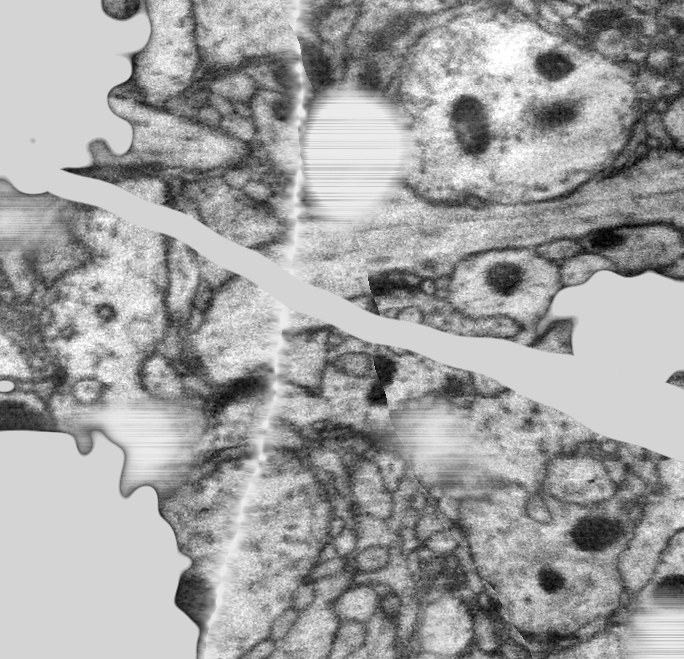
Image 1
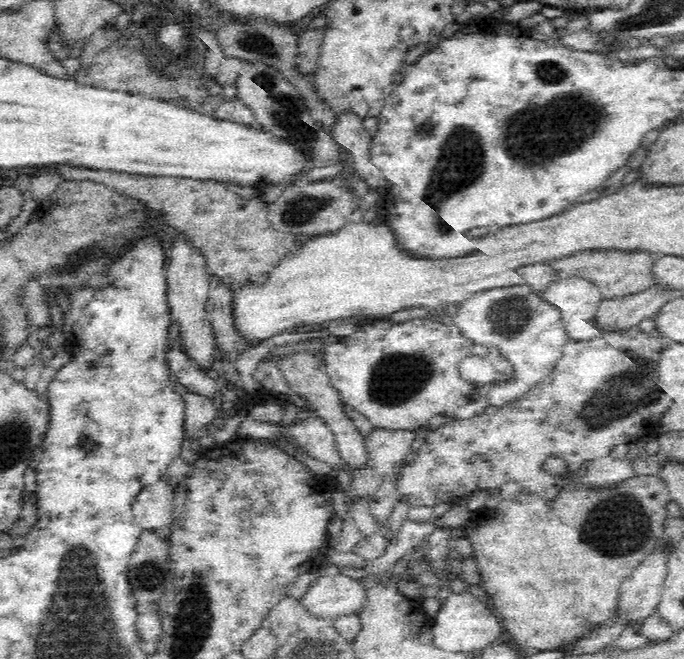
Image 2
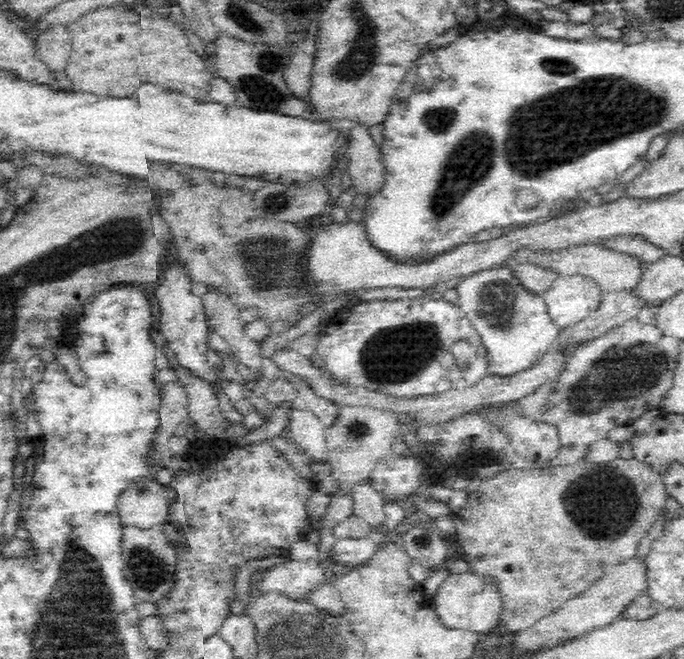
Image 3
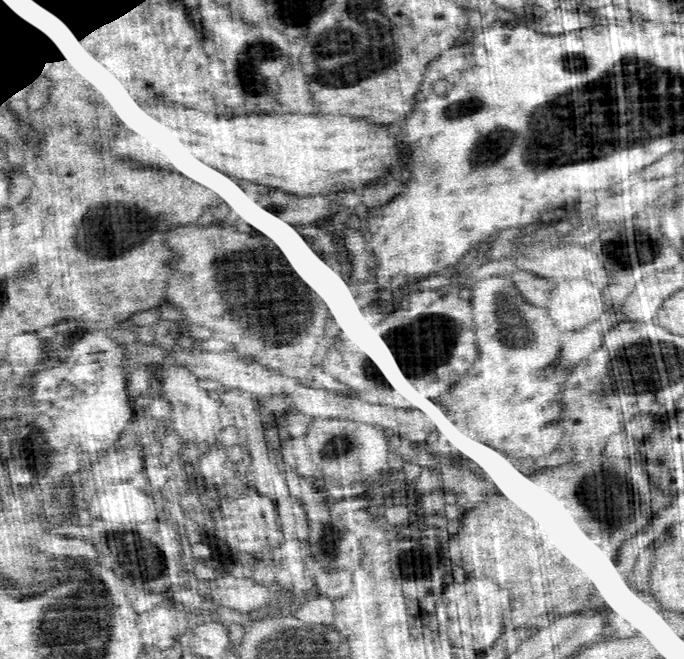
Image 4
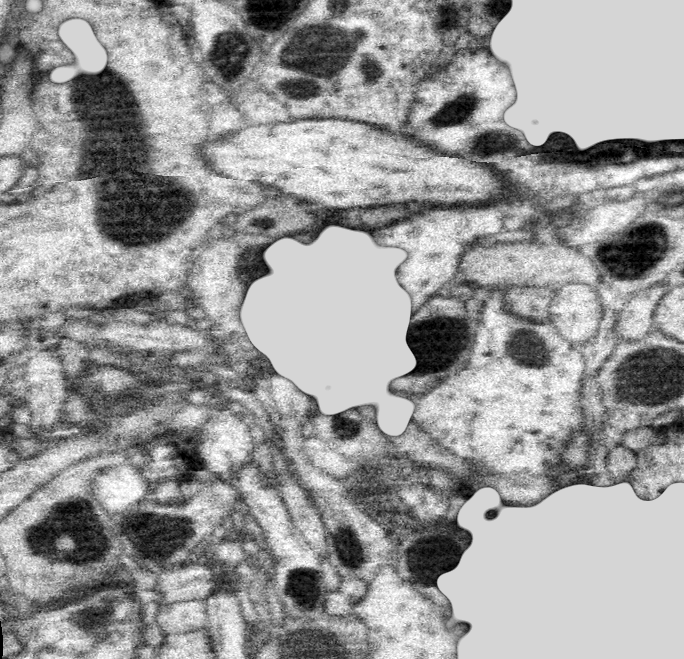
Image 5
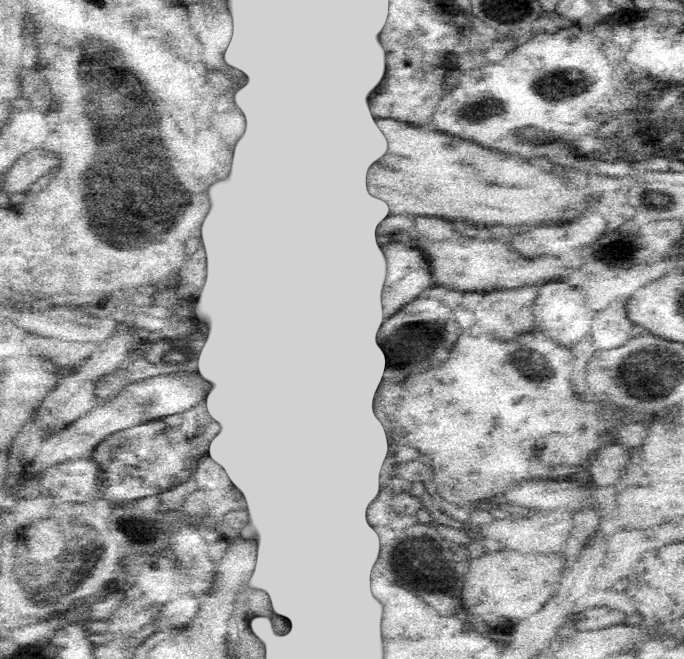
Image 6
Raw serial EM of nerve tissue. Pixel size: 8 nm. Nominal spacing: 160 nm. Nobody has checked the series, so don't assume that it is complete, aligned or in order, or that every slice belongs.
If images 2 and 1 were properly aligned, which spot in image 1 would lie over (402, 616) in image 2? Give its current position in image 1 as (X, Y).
(396, 617)

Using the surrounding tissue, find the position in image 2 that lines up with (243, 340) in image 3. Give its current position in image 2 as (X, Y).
(253, 357)

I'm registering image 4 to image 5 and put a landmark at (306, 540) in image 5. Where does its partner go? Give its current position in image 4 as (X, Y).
(287, 547)

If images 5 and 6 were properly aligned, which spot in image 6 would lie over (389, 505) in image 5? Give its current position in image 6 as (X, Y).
(377, 505)

